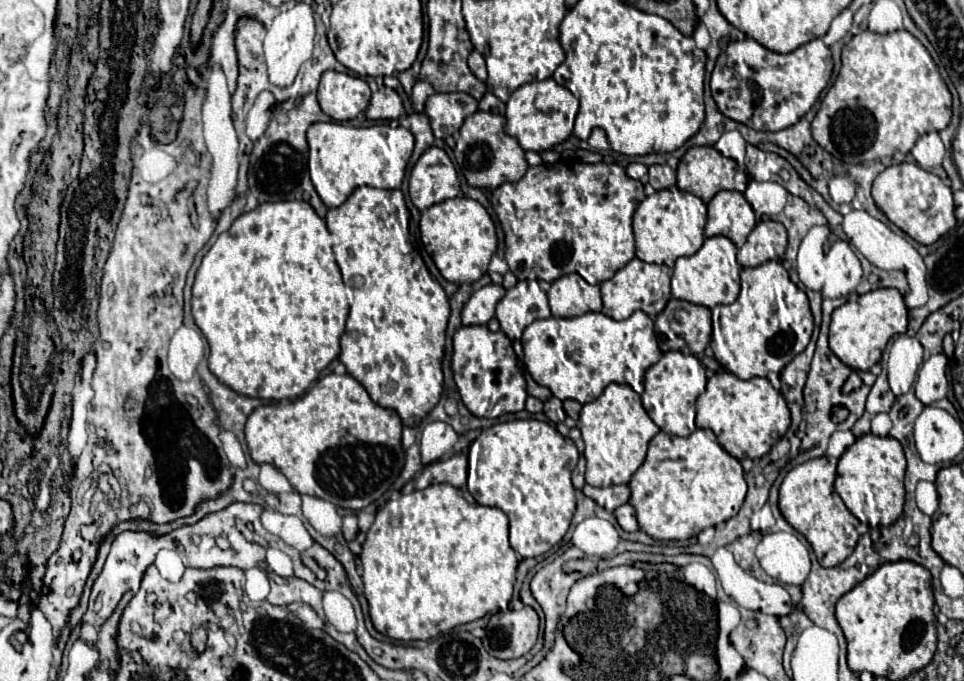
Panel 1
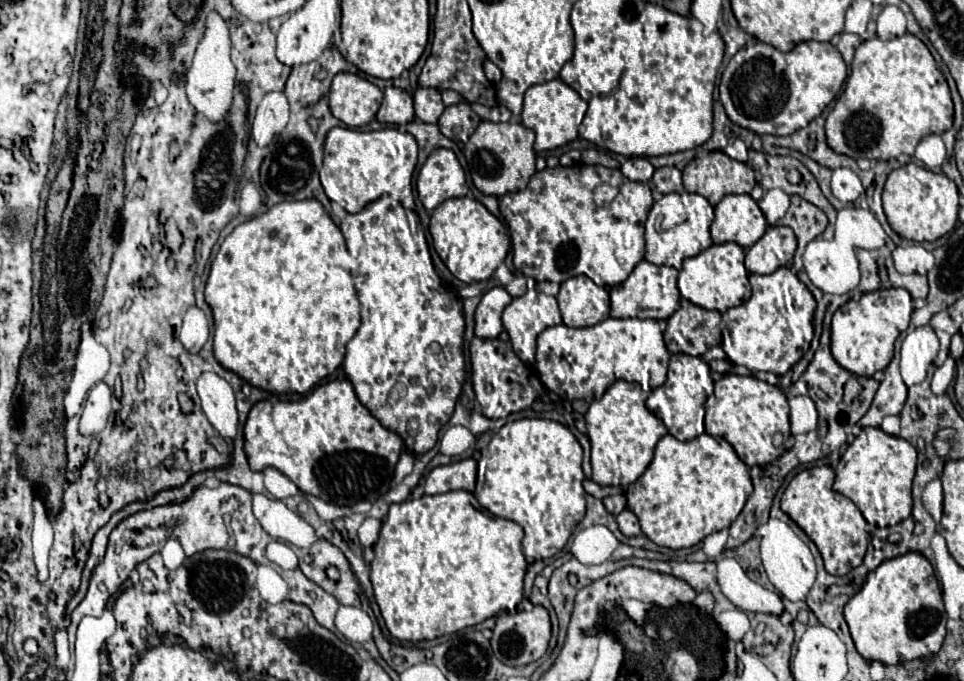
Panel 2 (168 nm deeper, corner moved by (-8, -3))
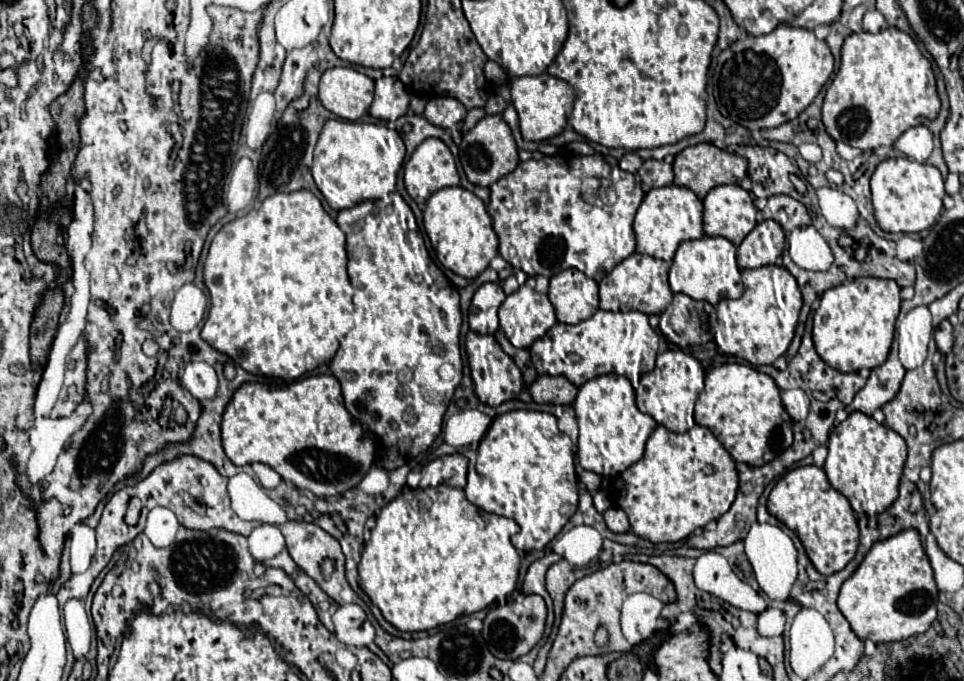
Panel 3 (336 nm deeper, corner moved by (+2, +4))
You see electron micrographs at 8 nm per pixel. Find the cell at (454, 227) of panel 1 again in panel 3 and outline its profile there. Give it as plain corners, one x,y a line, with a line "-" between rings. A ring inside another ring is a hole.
444,187
426,201
424,229
438,261
460,277
478,277
498,255
498,237
492,229
492,217
488,215
484,201
464,187

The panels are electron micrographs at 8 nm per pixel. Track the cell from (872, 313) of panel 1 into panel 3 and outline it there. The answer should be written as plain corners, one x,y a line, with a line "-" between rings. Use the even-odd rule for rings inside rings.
858,277
824,291
820,297
820,307
814,313
812,339
816,353
828,367
842,373
882,365
892,347
900,303
900,287
892,279

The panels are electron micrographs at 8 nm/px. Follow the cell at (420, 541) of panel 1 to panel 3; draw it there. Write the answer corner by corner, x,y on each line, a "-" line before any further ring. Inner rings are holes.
438,485
438,487
428,487
428,489
414,489
414,491
410,491
408,497
398,495
394,501
390,501
380,511
380,515
376,519
376,527
372,529
372,537
364,545
362,559
358,563
358,583
360,583
362,591
370,597
370,601
382,611
384,619
388,623
392,623
400,631
426,631
426,629
432,629
432,627
438,627
438,625
446,625
446,623
454,621
460,615
470,615
470,613
482,611
488,605
504,605
507,603
510,593
516,589
518,571
520,571
520,557
518,557
514,545
510,543
510,537
516,531
518,531
518,525
516,525
514,519
500,517
500,515
490,515
490,513
488,513
488,519
484,519
480,515
480,509
466,499
464,489
456,489
456,487
450,487
450,485

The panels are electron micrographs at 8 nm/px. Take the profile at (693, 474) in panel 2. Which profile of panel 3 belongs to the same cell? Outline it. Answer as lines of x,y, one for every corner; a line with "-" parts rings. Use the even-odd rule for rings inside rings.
658,425
646,441
642,459
618,475
614,489
614,503
628,515
632,533
652,543
674,543
730,509
738,491
738,471
708,427
694,425
686,433
670,433

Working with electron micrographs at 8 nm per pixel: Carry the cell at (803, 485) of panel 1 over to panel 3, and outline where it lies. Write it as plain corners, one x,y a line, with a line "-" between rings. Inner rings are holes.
816,465
788,471
768,497
768,513
798,535
808,559
822,575
842,571
858,551
860,533
854,511
848,499
828,483
826,473

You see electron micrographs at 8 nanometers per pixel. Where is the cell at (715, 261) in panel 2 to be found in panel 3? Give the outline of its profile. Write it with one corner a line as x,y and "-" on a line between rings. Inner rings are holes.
702,237
696,241
684,241
670,269
670,287
674,293
686,293
692,299
708,301
710,305
718,305
722,299
738,299
744,293
744,285
740,279
740,269
736,263
736,245
732,245
724,237

